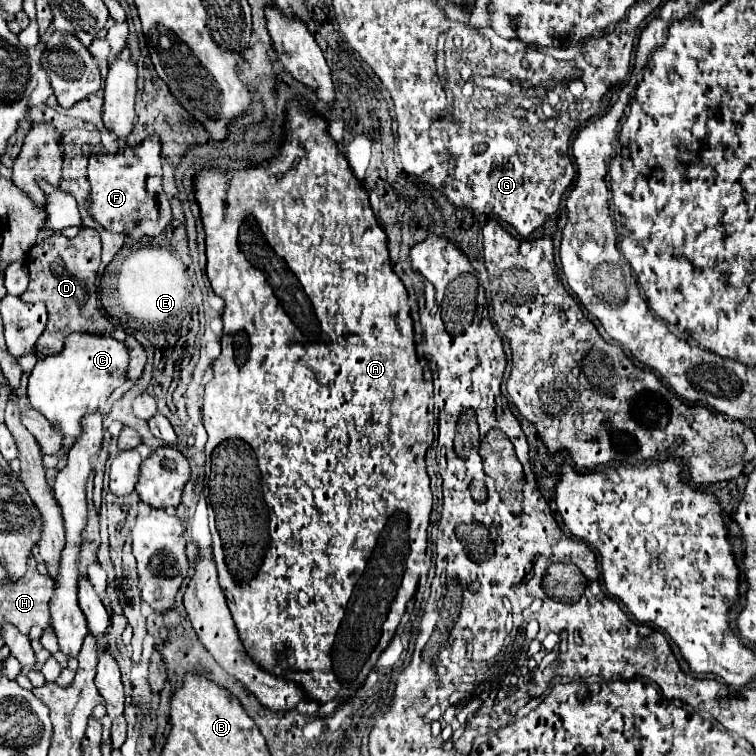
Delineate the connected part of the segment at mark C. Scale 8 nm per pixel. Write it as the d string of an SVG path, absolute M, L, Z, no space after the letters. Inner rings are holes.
M70 333L60 353L42 357L36 363L28 381L28 401L48 421L58 423L64 437L78 437L82 431L82 417L94 413L100 401L110 397L116 379L126 377L128 359L126 345L110 335Z

